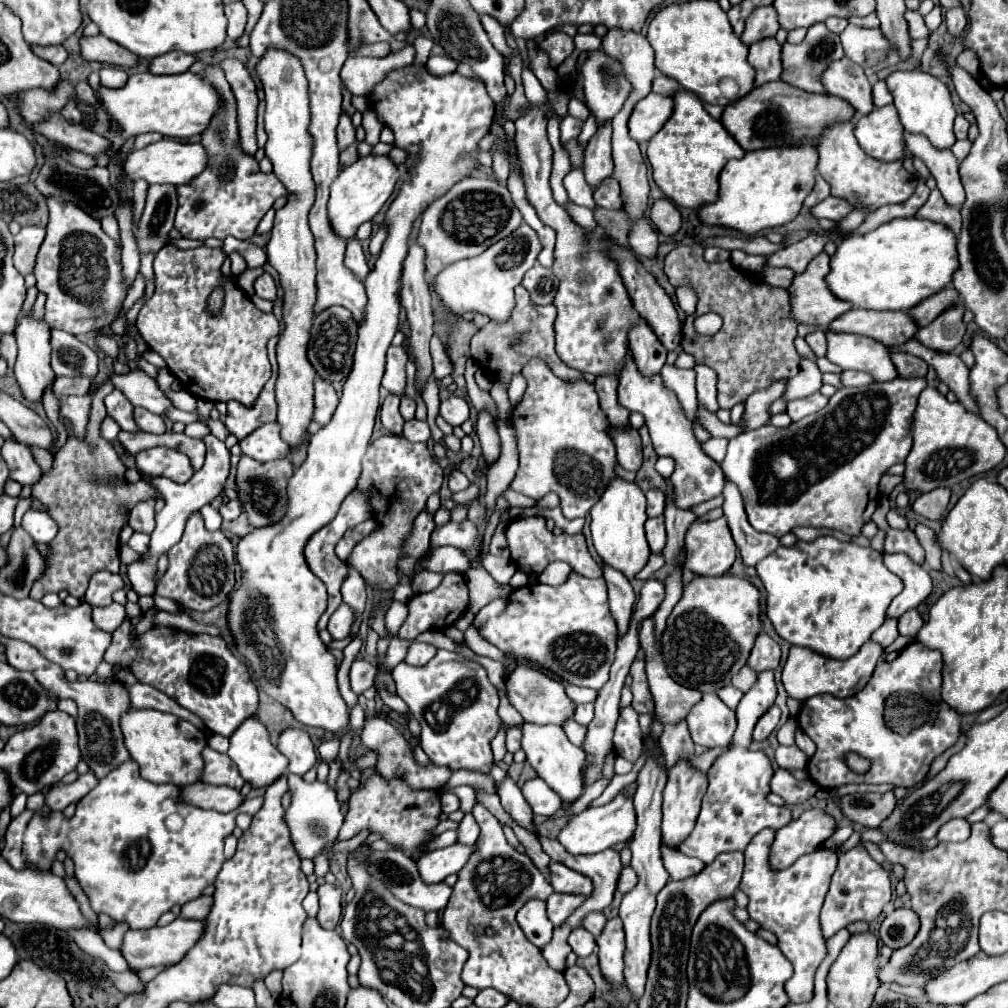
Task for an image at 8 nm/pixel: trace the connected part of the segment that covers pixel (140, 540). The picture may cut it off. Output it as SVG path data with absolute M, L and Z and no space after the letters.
M133 532L133 536L129 538L129 546L137 554L145 554L145 550L149 548L149 536L147 534L141 534L141 532Z

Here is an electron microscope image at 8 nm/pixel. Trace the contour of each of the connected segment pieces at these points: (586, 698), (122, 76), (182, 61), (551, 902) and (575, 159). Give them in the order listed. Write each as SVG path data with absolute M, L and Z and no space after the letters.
M565 684L565 692L569 694L571 702L573 704L585 704L585 702L595 702L595 696L597 692L595 690L589 690L589 688L581 688L581 686L571 686L571 684Z
M113 66L103 68L103 70L99 72L99 76L101 76L101 84L103 84L105 88L121 88L121 86L125 86L125 82L127 82L127 78L129 78L123 68L113 68Z
M167 52L163 56L157 56L151 60L149 70L153 74L181 74L191 68L191 64L197 58L193 54L183 54L183 52Z
M551 894L547 898L547 912L549 920L553 920L553 926L559 928L567 922L567 918L585 902L583 896L571 896L571 894Z
M573 140L573 144L565 144L565 148L567 148L569 154L571 154L571 164L573 164L573 168L581 166L581 164L583 164L583 148L577 144L577 140Z

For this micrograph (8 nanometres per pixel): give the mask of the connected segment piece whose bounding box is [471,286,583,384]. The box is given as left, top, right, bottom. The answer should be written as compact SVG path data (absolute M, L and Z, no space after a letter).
M517 286L517 306L513 310L513 316L505 324L489 322L485 328L481 328L471 340L471 356L483 368L487 368L493 376L501 378L505 384L509 384L511 376L521 372L521 368L533 356L541 356L553 368L553 372L557 376L561 376L563 380L575 380L575 378L581 380L583 378L581 372L565 366L555 352L555 330L553 330L555 316L557 316L555 306L533 304L531 298L529 298L529 292L523 286Z

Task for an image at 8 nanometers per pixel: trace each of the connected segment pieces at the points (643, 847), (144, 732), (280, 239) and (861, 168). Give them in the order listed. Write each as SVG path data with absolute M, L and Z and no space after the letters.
M655 746L647 764L643 766L643 770L639 772L639 778L637 778L637 792L633 796L633 804L635 804L635 812L637 812L637 830L631 838L631 868L637 872L637 884L631 892L627 892L623 896L623 902L621 902L621 908L619 908L619 916L623 920L623 926L625 926L625 936L627 936L627 950L625 950L625 982L631 990L631 994L635 996L641 996L641 992L645 990L645 972L649 968L649 960L651 960L651 942L649 942L649 926L651 926L651 916L653 916L653 910L655 910L655 896L657 892L669 882L669 872L665 870L663 866L663 860L661 860L661 798L663 798L663 788L667 784L667 772L665 768L661 768L661 752L659 748Z
M131 708L121 716L121 732L131 758L139 764L141 776L151 782L171 782L177 786L201 780L201 748L207 746L205 734L193 724L159 710Z
M271 48L261 62L257 64L257 74L263 82L267 110L265 110L265 128L269 134L265 154L273 164L273 174L287 188L287 204L277 210L275 226L271 230L271 240L267 244L267 262L279 272L283 286L283 318L285 330L279 336L277 344L277 422L281 424L281 438L293 448L301 436L307 436L307 426L313 414L313 378L315 368L307 360L307 342L313 320L315 304L315 248L313 234L309 230L309 210L315 202L315 182L311 176L311 154L313 154L313 136L309 134L309 90L303 66L299 60L287 52Z
M853 122L835 124L821 136L817 170L831 184L831 196L843 198L869 212L875 212L885 204L901 204L909 200L917 188L917 178L903 168L903 162L881 162L861 150L853 136Z

